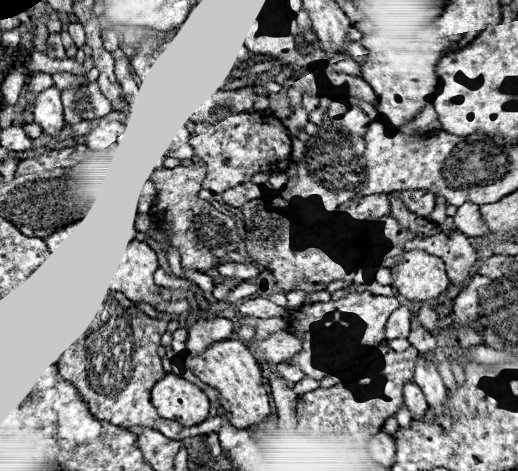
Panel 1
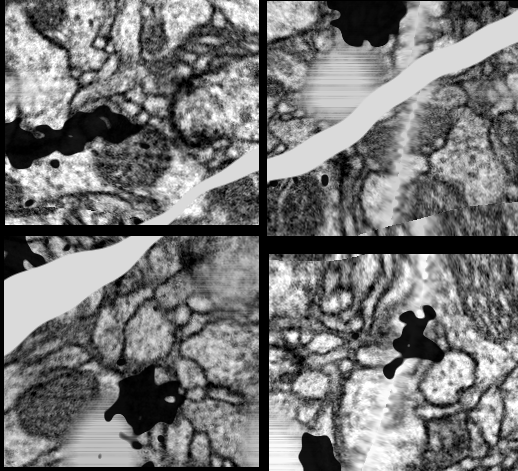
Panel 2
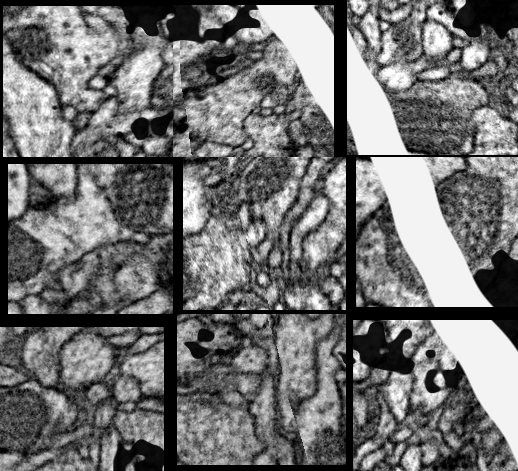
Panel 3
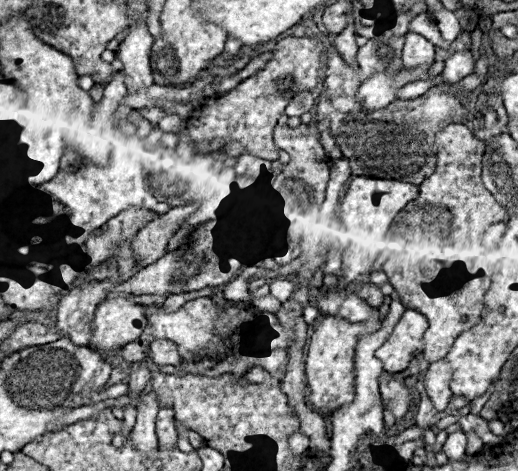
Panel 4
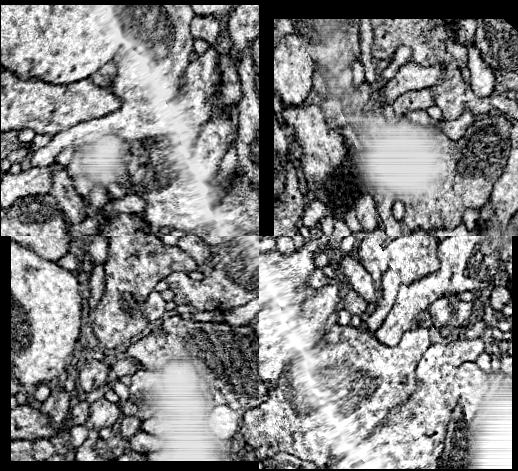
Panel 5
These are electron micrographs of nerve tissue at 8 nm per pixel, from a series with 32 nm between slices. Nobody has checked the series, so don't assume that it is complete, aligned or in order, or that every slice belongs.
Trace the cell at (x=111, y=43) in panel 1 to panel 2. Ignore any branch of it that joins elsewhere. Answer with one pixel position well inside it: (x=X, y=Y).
(x=323, y=43)

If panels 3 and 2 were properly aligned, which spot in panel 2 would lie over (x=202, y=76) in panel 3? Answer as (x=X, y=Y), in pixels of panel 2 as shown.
(x=199, y=61)

